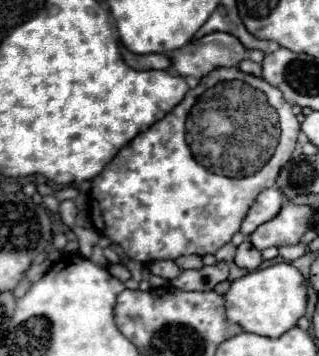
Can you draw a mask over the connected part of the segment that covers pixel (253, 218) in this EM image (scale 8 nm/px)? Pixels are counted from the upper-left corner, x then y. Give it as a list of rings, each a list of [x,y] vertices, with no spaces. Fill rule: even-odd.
[[[268,188],[268,190],[260,192],[260,196],[256,198],[256,202],[254,202],[252,208],[248,210],[248,214],[244,216],[242,226],[240,226],[240,232],[242,232],[244,236],[250,236],[260,224],[272,220],[272,218],[280,212],[284,200],[286,200],[286,198],[284,198],[284,196],[280,194],[280,190],[276,190],[276,188]]]

